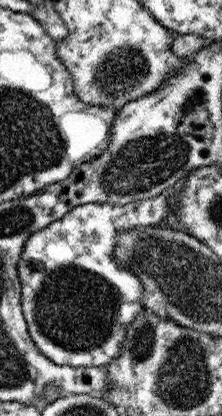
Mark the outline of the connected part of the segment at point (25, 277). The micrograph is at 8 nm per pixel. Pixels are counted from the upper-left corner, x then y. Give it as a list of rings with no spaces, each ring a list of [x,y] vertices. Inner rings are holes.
[[[167,193],[123,206],[119,204],[83,204],[73,208],[55,223],[29,236],[17,266],[21,283],[22,311],[27,331],[35,346],[59,366],[89,368],[105,367],[123,350],[127,327],[144,308],[143,285],[127,268],[119,268],[113,260],[115,235],[140,227],[168,227],[172,198]]]

